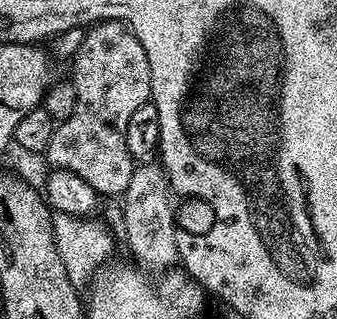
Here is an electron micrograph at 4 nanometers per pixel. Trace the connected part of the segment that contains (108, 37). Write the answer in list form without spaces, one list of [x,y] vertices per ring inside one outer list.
[[[102,20],[86,31],[71,64],[75,110],[71,118],[54,127],[44,159],[49,159],[53,168],[79,174],[102,197],[120,197],[127,190],[135,167],[133,155],[127,150],[127,122],[131,122],[131,114],[139,106],[150,103],[153,94],[147,50],[143,50],[139,38],[126,24]]]

